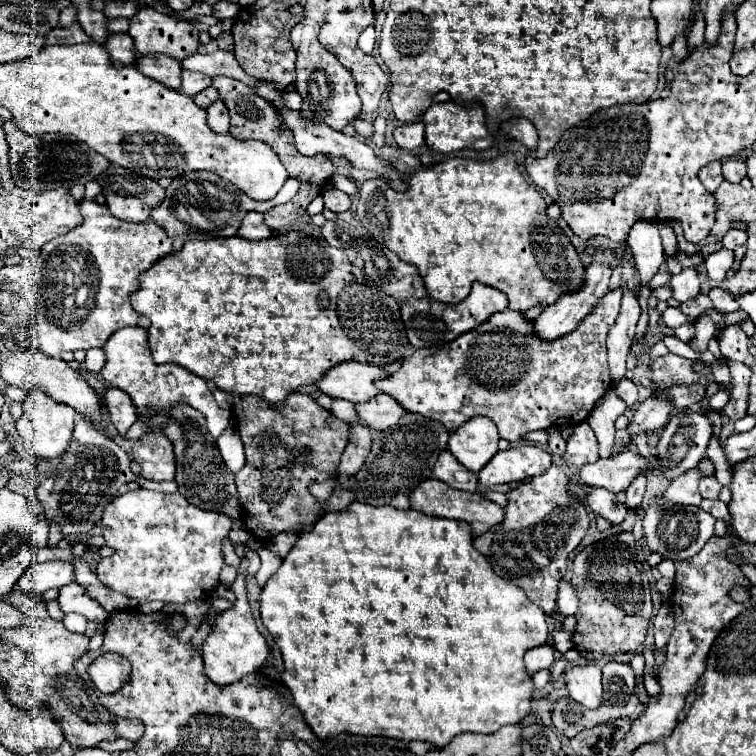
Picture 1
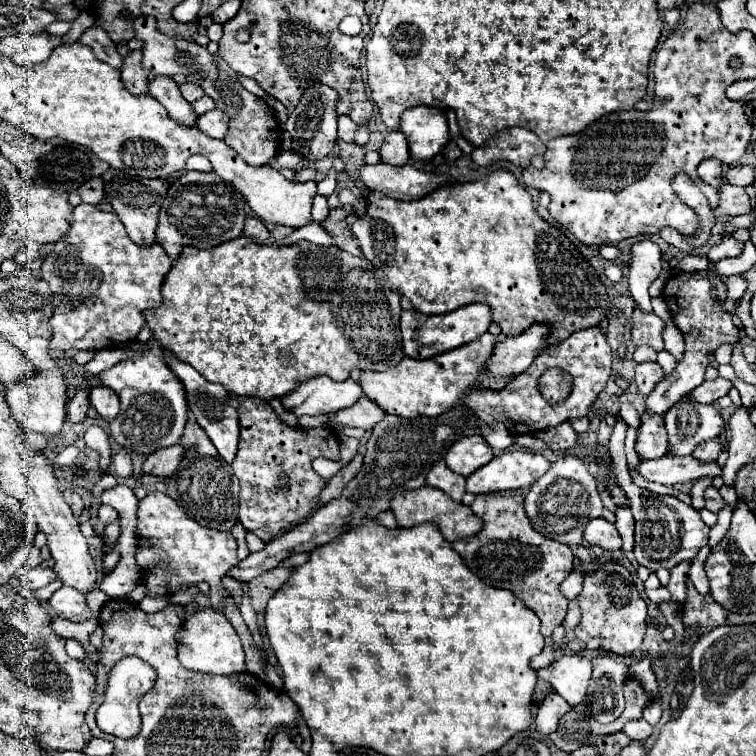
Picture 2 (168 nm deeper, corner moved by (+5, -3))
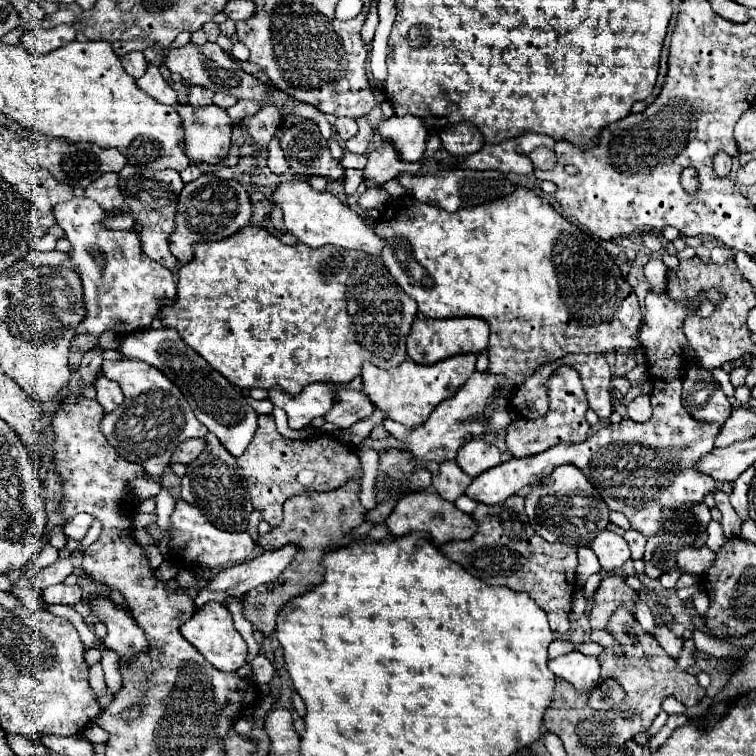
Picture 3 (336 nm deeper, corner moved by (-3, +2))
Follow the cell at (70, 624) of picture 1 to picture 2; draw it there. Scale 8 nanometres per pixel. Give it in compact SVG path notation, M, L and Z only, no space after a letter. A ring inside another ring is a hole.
M67 638L67 640L65 640L65 646L67 646L69 656L73 656L73 658L77 658L77 660L83 660L83 658L86 657L85 650L83 650L83 646L81 646L81 642L77 642L75 638Z

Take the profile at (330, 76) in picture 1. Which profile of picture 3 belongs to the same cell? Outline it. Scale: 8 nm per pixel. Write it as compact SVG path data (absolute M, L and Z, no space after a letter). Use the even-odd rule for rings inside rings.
M303 123L283 133L283 153L295 175L319 175L327 181L345 181L345 169L331 157L317 125Z

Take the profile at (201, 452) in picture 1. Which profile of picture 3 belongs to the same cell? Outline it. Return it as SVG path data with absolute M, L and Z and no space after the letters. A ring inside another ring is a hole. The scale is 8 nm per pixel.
M207 433L205 441L207 449L199 455L199 459L187 465L187 473L183 475L179 495L183 501L195 505L215 527L223 531L247 531L253 505L241 469L237 467L235 457L219 443L219 439L213 433Z

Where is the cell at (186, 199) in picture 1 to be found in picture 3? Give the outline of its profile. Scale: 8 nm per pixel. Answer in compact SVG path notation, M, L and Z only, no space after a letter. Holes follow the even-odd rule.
M201 175L183 187L177 205L177 229L171 233L171 253L181 261L189 263L193 259L193 245L199 241L221 241L231 237L239 229L251 223L251 201L245 187L237 181L219 181L213 175Z

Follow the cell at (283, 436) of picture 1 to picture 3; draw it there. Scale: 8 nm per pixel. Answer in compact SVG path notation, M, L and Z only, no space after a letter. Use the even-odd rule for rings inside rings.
M267 415L259 417L259 429L247 451L237 457L237 465L241 467L247 481L247 491L251 495L253 507L263 513L263 519L271 527L283 521L281 507L291 495L305 491L335 491L347 481L363 477L359 457L349 445L343 445L339 439L329 435L289 441L277 433L273 417Z

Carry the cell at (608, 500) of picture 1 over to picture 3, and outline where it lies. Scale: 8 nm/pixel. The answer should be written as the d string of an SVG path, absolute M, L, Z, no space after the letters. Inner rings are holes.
M611 531L599 533L591 547L601 563L601 573L611 573L629 559L629 545L621 535L615 535Z

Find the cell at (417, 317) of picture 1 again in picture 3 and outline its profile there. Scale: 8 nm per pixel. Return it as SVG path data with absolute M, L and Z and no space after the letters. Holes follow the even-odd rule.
M417 315L411 325L411 337L407 337L407 357L419 365L433 365L455 355L465 355L465 353L479 355L487 349L487 343L489 343L489 329L477 317L435 321Z

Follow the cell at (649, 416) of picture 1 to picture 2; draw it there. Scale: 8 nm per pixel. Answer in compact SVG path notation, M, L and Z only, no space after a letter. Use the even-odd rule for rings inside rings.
M677 272L667 280L665 290L663 290L663 298L673 314L673 320L685 338L685 358L677 362L677 368L667 378L663 378L645 400L647 410L659 416L663 416L687 392L691 392L695 386L699 386L705 380L703 374L705 374L705 368L709 366L709 358L707 358L709 352L715 352L717 346L721 344L731 344L739 340L731 314L725 312L721 304L715 302L711 296L711 288L717 286L717 298L723 302L727 298L725 284L721 282L721 278L707 278L707 276L697 278L697 276L699 274L695 272Z

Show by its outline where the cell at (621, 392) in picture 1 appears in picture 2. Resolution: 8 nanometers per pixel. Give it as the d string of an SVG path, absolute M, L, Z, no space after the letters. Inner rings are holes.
M621 404L621 408L619 408L619 414L621 414L621 418L629 424L629 426L637 426L639 424L639 416L637 416L637 410L635 410L635 406L633 404Z

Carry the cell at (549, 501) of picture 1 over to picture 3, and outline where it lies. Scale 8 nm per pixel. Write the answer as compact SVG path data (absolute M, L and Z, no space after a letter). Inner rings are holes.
M515 495L509 497L503 505L477 505L471 517L477 521L477 533L469 541L451 541L447 545L441 545L439 551L451 559L453 563L461 565L465 571L469 571L473 577L483 579L487 585L503 585L513 591L525 591L531 595L531 599L547 613L549 625L555 633L567 633L571 627L569 613L571 613L571 595L575 591L575 569L577 569L577 557L573 545L563 543L547 543L543 541L529 525L525 509L523 509L523 497Z

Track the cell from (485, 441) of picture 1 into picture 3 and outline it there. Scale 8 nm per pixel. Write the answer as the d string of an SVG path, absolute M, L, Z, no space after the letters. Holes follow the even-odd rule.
M471 439L467 441L459 453L457 459L459 467L469 475L469 477L477 477L481 473L485 473L491 467L501 465L501 451L497 449L497 445L487 443L483 439Z

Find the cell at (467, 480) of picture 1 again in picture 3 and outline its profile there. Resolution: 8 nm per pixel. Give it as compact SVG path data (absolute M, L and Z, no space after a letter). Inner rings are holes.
M443 461L439 475L433 477L433 487L445 501L455 501L465 493L469 483L471 477L467 477L467 473L463 473L455 461Z

